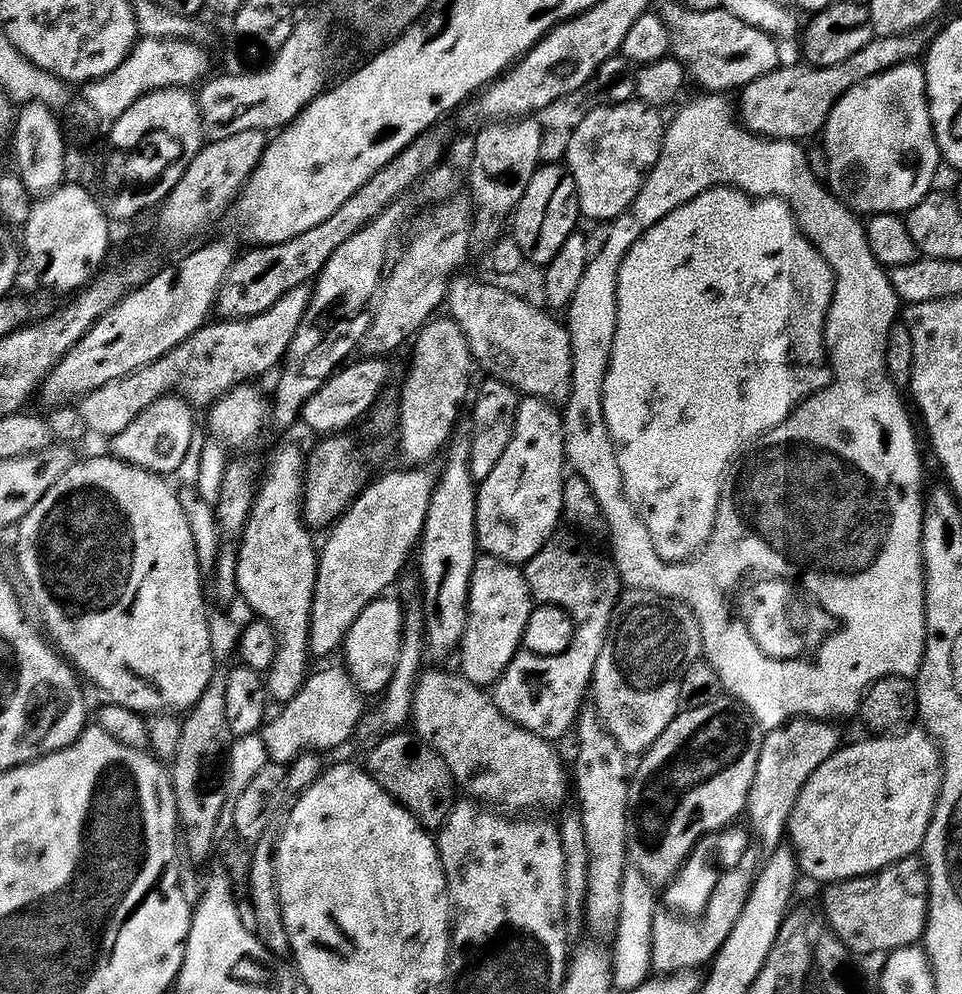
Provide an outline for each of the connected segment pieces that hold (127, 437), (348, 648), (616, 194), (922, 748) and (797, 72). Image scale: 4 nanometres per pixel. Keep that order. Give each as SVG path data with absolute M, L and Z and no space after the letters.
M179 395L162 397L158 402L154 402L154 406L150 406L150 410L146 410L138 418L134 418L134 422L130 422L130 426L126 426L126 430L122 430L122 434L111 437L111 455L130 466L153 472L156 476L171 477L171 472L178 471L187 462L188 455L192 452L192 443L196 440L196 420L192 417L192 412L194 413L193 405Z
M381 597L365 608L351 626L343 644L343 653L346 652L345 669L353 680L359 693L365 697L379 697L387 691L398 656L401 652L401 642L404 639L405 607L390 598Z
M643 102L599 107L589 111L573 130L566 167L576 183L581 217L585 221L613 222L638 198L644 180L658 162L666 120Z
M919 731L916 733L908 732L905 736L900 736L902 734L884 734L879 738L872 738L876 740L864 740L861 744L850 745L849 748L847 746L841 747L809 778L804 789L801 790L801 796L798 798L797 804L794 806L792 817L789 818L786 835L790 841L790 847L796 854L799 871L805 877L808 875L810 879L824 884L823 886L843 884L845 880L861 880L863 876L874 876L878 872L883 872L891 864L897 864L899 860L915 857L923 849L924 839L930 830L932 819L936 813L936 803L940 800L940 787L944 785L944 766L941 751L934 747L927 731Z
M917 30L905 36L877 36L870 46L866 46L866 50L858 50L854 58L829 68L780 66L775 72L743 87L738 96L739 119L752 135L766 140L805 142L811 136L819 137L828 125L834 106L850 89L882 75L886 70L919 61L930 47L928 34L927 31Z

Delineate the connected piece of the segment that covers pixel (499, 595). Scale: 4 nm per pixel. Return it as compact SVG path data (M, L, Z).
M487 554L477 559L469 584L468 621L458 649L459 671L465 680L483 690L499 683L512 659L521 651L533 609L532 591L517 565Z

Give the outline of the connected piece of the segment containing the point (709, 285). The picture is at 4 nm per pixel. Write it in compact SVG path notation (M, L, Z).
M732 187L712 188L705 192L703 196L694 198L693 201L674 210L668 217L662 218L657 225L653 226L649 232L636 243L635 246L626 254L625 261L622 262L621 272L618 274L617 282L617 332L614 334L612 356L609 358L608 372L605 374L603 385L603 404L604 418L608 424L608 434L612 437L612 445L616 451L616 462L620 467L622 478L624 479L624 493L627 501L632 504L633 511L646 526L650 532L650 538L653 539L657 548L657 554L667 564L683 565L691 561L712 539L712 532L716 528L716 515L720 503L716 501L716 484L718 482L718 473L723 471L725 465L733 460L736 453L739 453L745 444L748 444L756 433L763 432L766 428L771 428L773 424L780 423L787 415L788 409L792 404L796 404L800 397L815 394L817 390L822 390L823 386L831 381L832 364L826 347L826 329L828 327L828 311L832 305L832 299L836 293L836 274L831 266L824 260L824 256L809 242L804 231L800 229L800 224L796 220L796 215L792 213L792 206L787 200L779 200L776 196L750 196L747 192L739 191Z

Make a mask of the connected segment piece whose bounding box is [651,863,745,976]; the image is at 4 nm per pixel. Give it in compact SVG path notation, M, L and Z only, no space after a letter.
M733 863L720 882L713 885L707 911L702 917L685 918L666 910L657 911L653 920L653 971L662 976L671 976L697 971L700 966L707 967L729 938L743 908L745 904L740 904L740 870Z

